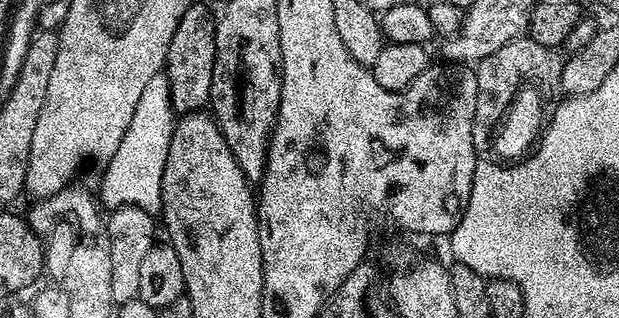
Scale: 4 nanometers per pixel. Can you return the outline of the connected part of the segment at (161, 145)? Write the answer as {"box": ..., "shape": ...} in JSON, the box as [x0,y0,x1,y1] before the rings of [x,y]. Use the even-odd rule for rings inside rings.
{"box":[99,72,175,214],"shape":[[[162,72],[149,78],[148,85],[141,92],[140,101],[133,112],[129,129],[126,130],[113,158],[104,165],[99,190],[101,204],[103,202],[111,210],[125,205],[135,205],[152,214],[162,209],[161,178],[164,177],[174,121],[175,111],[170,96],[170,82],[167,75]]]}

